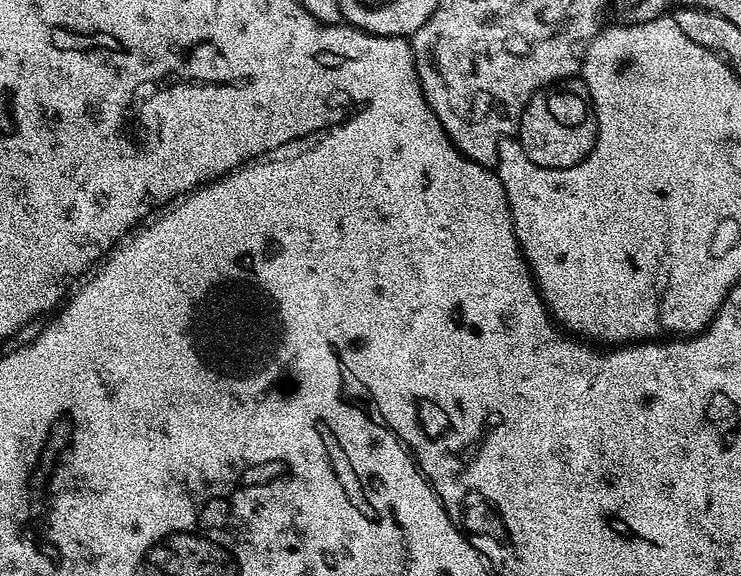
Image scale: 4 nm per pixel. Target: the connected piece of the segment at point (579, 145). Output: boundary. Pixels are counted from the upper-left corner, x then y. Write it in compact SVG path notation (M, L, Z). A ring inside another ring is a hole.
M573 78L537 91L523 111L516 138L528 160L546 169L566 169L584 160L596 144L596 117L588 98L587 85L581 79Z

